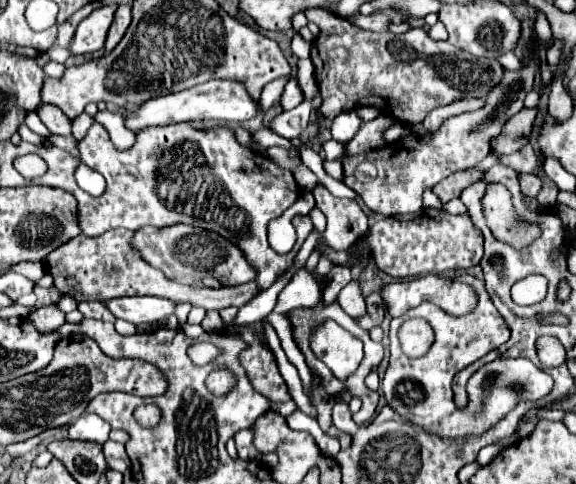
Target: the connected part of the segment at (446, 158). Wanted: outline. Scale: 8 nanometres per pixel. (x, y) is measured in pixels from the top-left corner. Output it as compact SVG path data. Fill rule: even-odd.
M538 59L524 63L520 73L506 71L504 79L490 91L486 97L486 107L450 117L436 133L430 143L424 143L418 135L408 135L384 149L368 151L362 155L346 157L344 165L344 183L352 187L364 203L374 211L386 217L408 215L422 209L422 191L434 187L438 181L448 175L474 167L490 151L490 139L500 133L502 125L510 115L516 115L524 107L526 93L534 87L534 75L538 73Z

